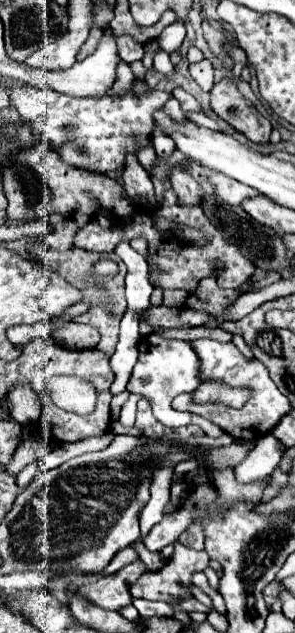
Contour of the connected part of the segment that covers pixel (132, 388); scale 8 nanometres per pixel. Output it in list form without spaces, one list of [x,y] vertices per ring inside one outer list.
[[[146,335],[138,343],[138,363],[128,381],[128,391],[142,395],[150,401],[154,417],[164,423],[166,427],[180,427],[180,425],[198,425],[208,437],[220,437],[223,431],[214,423],[206,419],[198,419],[194,413],[182,413],[172,407],[172,399],[180,393],[192,393],[200,385],[200,359],[190,341],[180,339],[162,339],[160,335]]]

